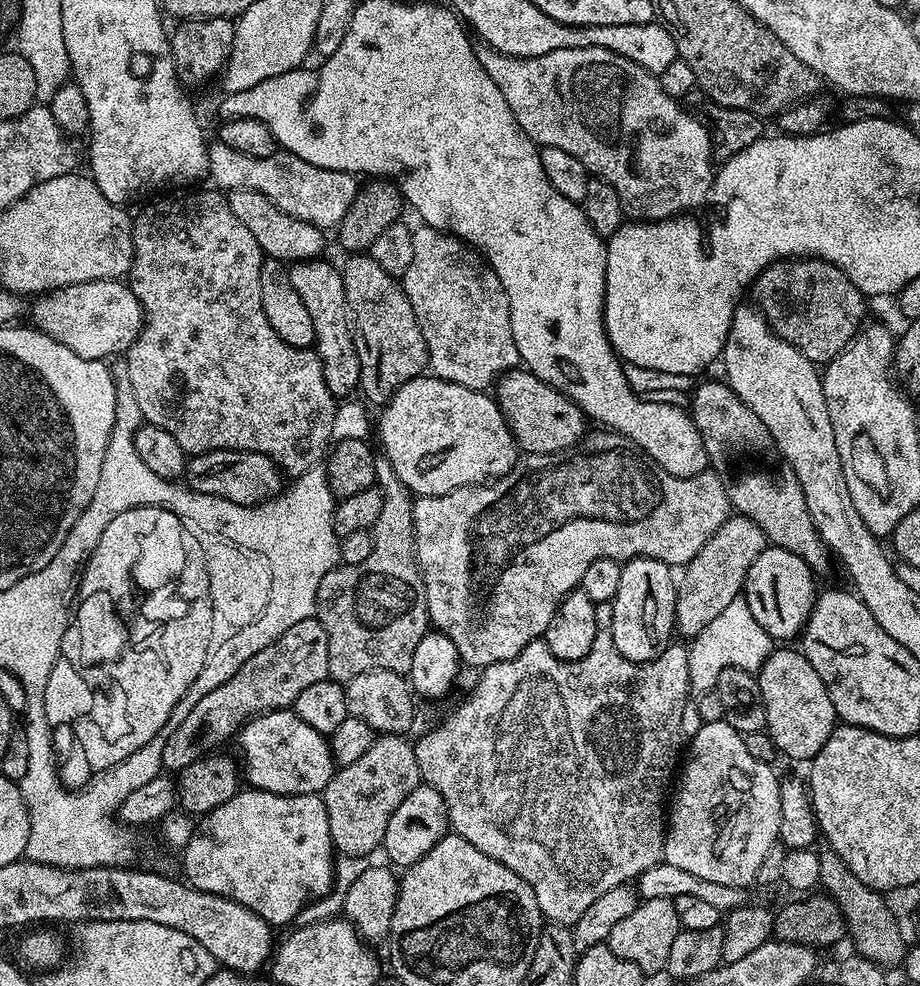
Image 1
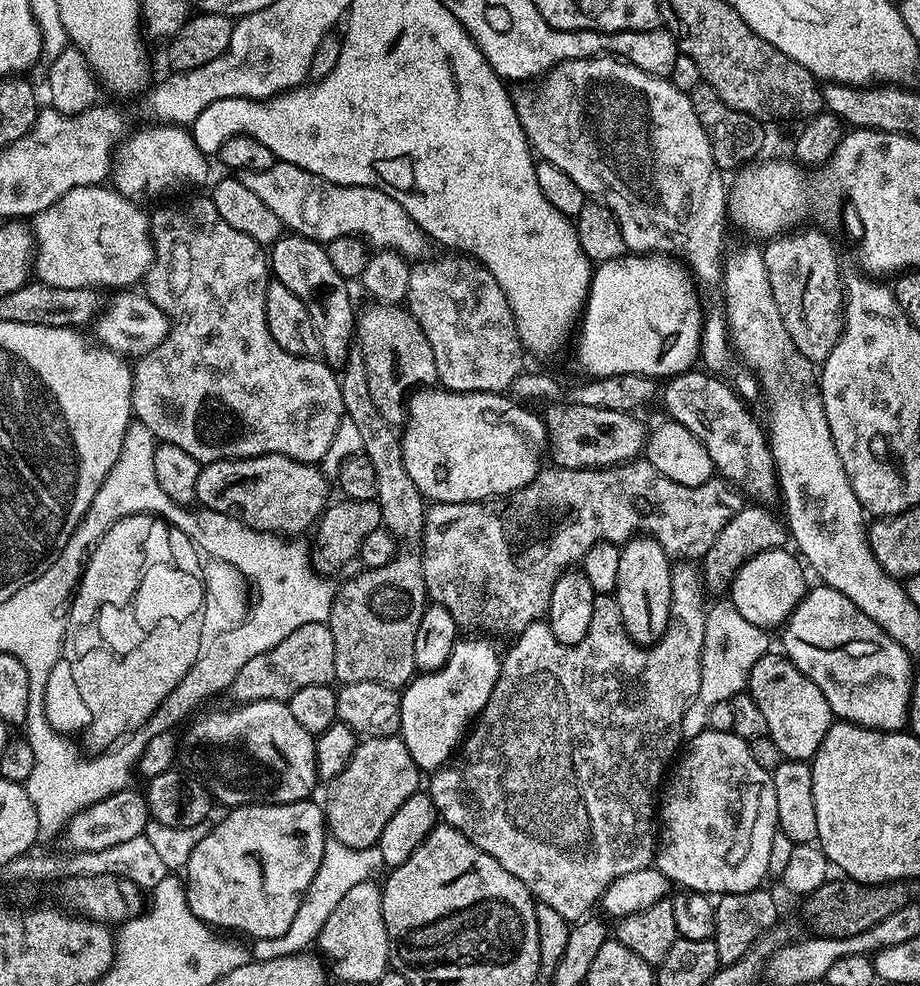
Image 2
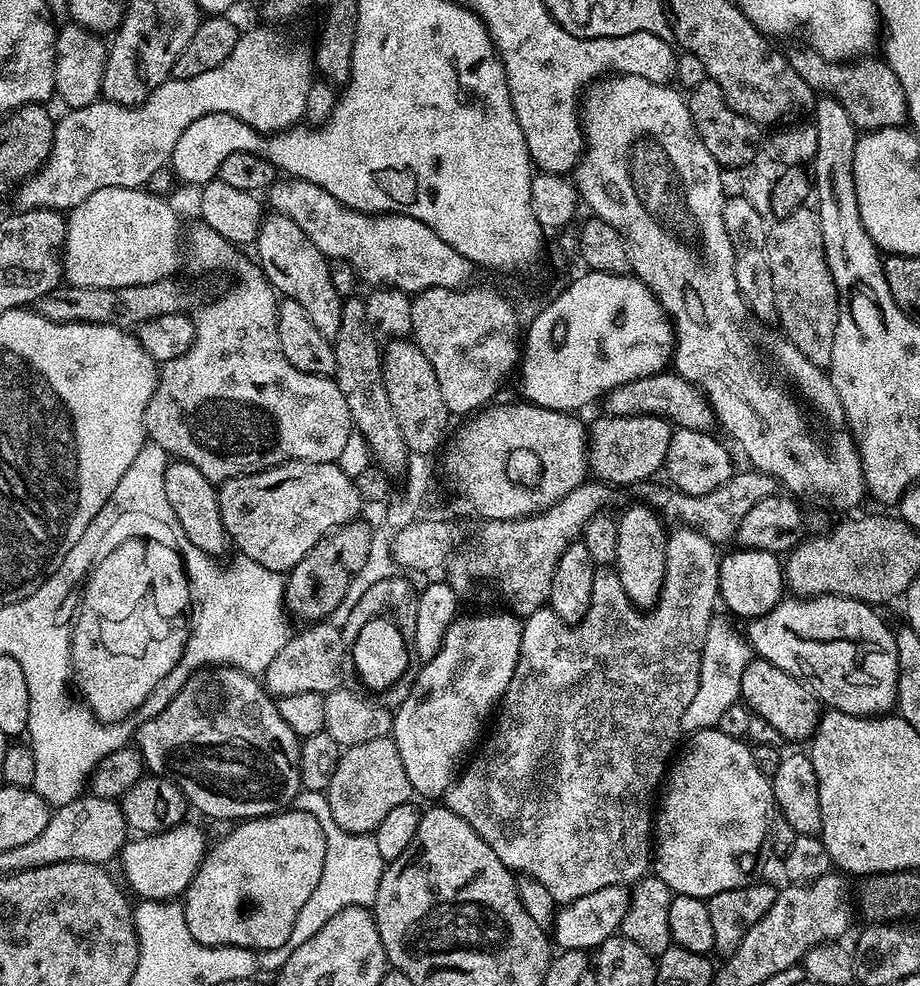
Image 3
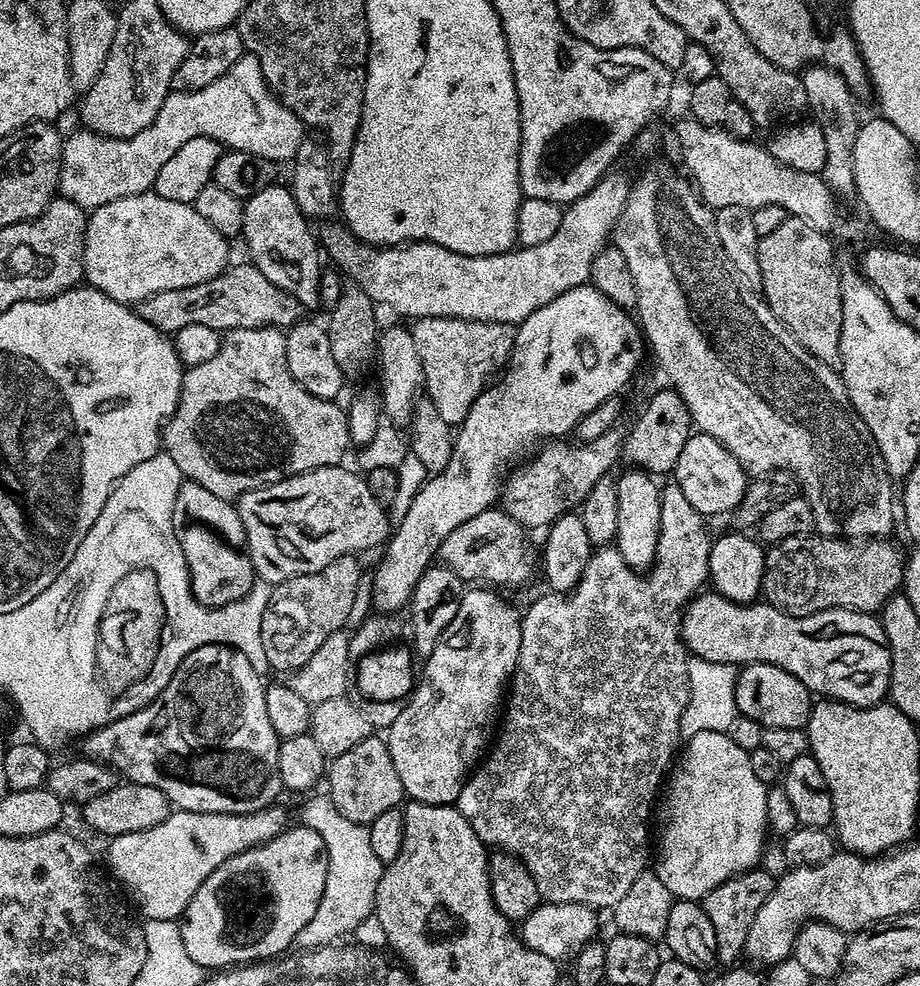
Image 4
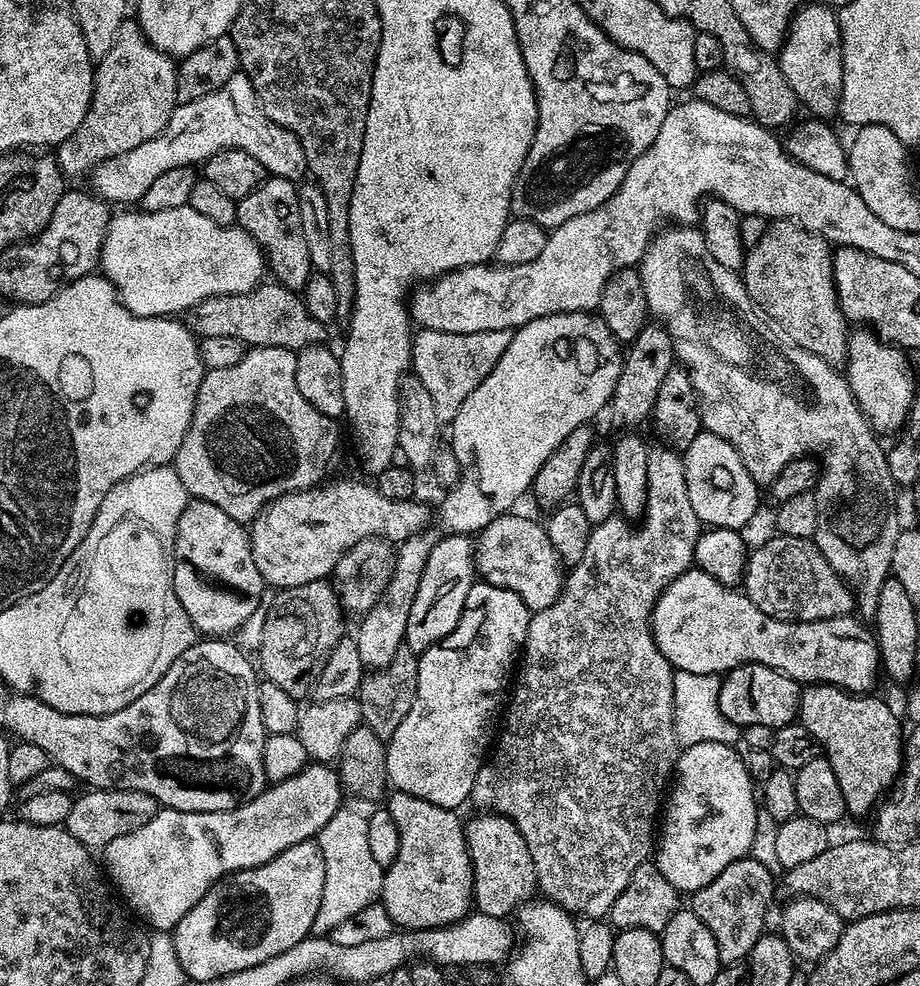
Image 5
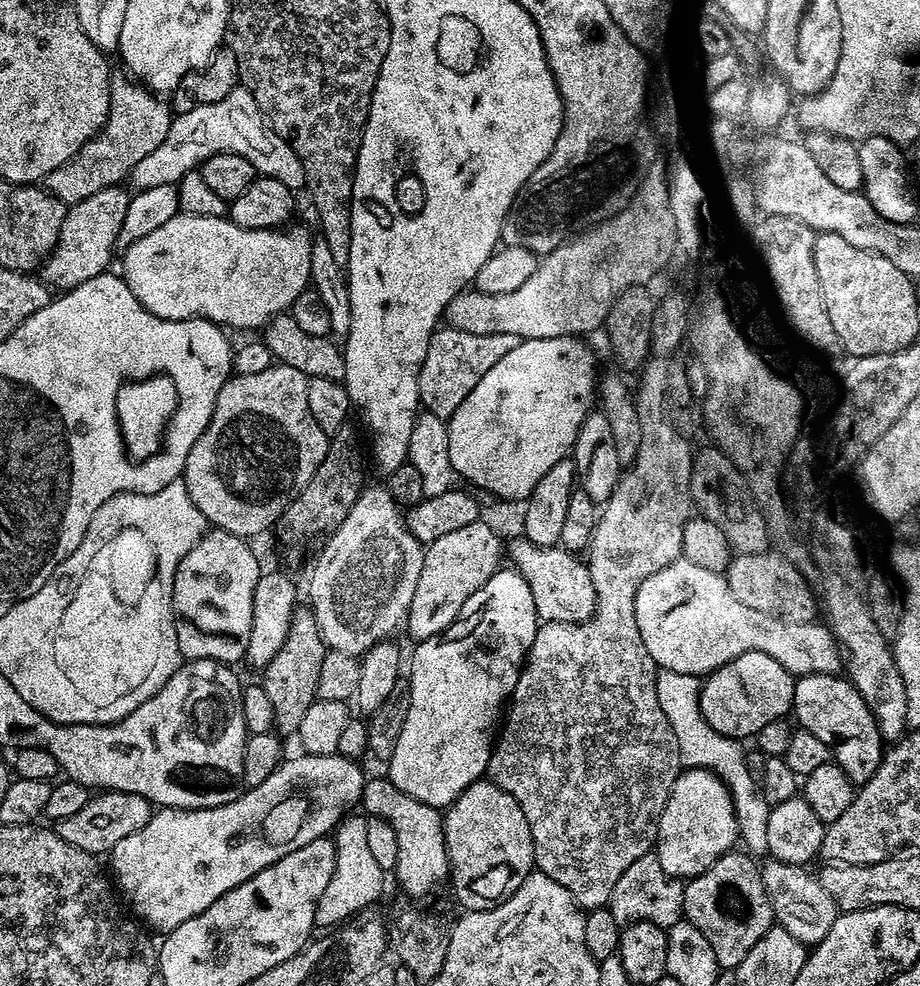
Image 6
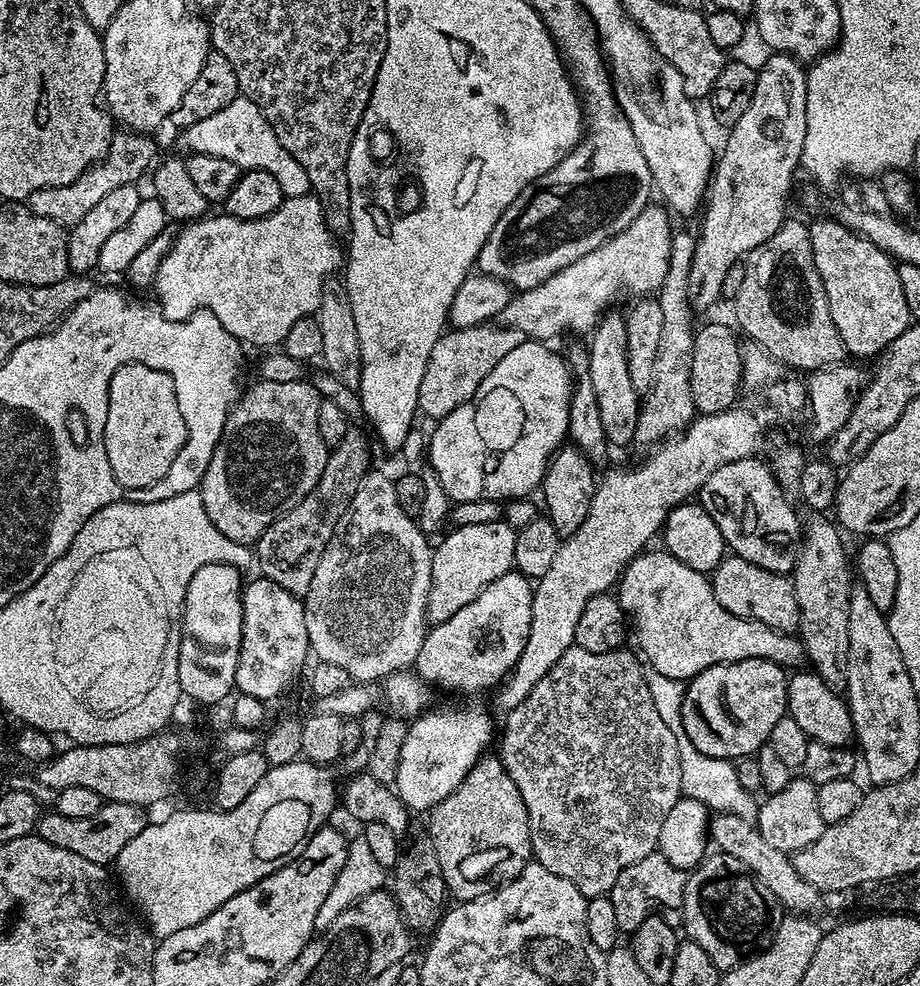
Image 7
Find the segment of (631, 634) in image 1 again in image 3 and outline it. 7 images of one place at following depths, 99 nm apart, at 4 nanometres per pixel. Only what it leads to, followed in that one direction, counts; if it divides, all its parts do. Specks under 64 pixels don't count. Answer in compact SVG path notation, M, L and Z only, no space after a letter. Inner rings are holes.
M647 503L632 504L624 513L619 513L616 529L618 530L618 554L614 570L622 582L622 590L626 590L626 598L641 610L647 610L660 600L660 591L666 570L666 546L668 545L668 532L664 528L665 521L661 519L655 508Z

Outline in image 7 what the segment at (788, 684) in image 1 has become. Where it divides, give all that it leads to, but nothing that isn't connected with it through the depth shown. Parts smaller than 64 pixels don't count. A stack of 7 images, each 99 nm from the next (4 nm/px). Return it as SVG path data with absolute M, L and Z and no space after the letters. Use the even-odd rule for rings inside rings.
M739 660L733 664L715 664L687 681L682 698L682 726L702 754L731 760L751 756L765 747L770 730L786 715L788 710L788 676L785 669L769 660Z

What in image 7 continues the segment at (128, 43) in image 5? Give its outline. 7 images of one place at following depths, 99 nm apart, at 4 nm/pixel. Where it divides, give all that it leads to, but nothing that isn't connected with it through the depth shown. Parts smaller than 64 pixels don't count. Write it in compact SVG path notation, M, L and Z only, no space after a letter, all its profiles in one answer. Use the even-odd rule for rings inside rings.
M131 130L117 131L108 147L107 156L100 163L87 168L77 180L66 186L50 186L34 190L34 194L30 194L27 198L28 207L42 210L44 216L50 218L50 222L58 222L64 229L71 230L75 224L82 222L82 218L86 218L87 212L106 194L118 190L118 186L136 184L139 176L144 171L145 175L153 167L157 156L156 144L152 139L151 135Z

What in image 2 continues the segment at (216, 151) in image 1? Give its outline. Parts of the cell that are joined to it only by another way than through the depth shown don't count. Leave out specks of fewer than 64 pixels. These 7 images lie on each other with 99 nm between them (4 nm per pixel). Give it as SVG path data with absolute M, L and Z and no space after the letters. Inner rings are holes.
M283 162L276 163L270 170L241 172L238 178L249 190L254 190L254 194L258 194L270 210L274 210L285 229L295 235L318 240L325 246L336 238L358 236L373 249L398 252L405 258L420 258L427 253L424 251L430 245L429 237L383 188L338 186L334 182L326 182L326 178L318 174L310 174L310 170Z

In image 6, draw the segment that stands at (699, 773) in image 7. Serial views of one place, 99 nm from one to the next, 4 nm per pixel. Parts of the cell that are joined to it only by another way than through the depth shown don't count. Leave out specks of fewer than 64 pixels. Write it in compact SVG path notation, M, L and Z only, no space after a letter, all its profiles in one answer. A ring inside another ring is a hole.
M663 670L656 673L658 706L662 706L662 714L666 714L666 718L670 722L670 730L674 730L681 765L684 768L706 768L710 772L715 772L727 784L728 793L732 795L734 802L739 843L753 857L763 857L768 850L766 822L770 806L760 793L760 786L754 782L754 778L750 778L750 774L746 770L745 745L739 740L732 739L731 736L718 734L718 730L714 730L710 726L710 722L706 722L704 712L700 708L701 687L702 680L698 676Z

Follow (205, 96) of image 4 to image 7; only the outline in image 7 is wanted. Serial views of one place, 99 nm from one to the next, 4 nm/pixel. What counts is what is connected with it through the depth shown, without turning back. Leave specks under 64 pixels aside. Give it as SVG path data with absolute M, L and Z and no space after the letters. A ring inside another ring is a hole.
M243 94L237 96L234 102L230 102L230 106L222 106L222 110L218 110L218 114L210 114L210 118L202 118L202 122L194 122L194 126L183 129L179 136L180 144L186 150L185 153L218 154L218 158L230 158L230 162L234 162L242 170L250 168L266 170L266 174L273 176L277 180L278 186L282 186L285 197L306 196L312 191L310 178L306 178L306 170L302 166L298 166L298 158L294 158L294 154L290 154L290 150L281 146L260 107Z

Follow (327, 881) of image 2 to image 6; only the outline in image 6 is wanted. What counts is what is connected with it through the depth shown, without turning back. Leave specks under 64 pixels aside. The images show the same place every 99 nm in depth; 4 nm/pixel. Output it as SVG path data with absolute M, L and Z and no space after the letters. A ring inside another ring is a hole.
M349 814L336 825L334 835L334 874L330 878L318 906L314 910L314 922L320 930L332 930L353 918L359 917L363 908L368 908L384 892L386 873L378 866L366 846L366 822L364 814Z

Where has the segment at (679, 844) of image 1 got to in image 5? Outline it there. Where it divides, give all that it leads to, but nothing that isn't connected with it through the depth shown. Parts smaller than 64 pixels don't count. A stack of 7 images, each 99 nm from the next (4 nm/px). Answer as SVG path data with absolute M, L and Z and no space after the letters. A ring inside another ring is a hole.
M698 742L684 748L676 757L670 791L658 824L654 863L662 870L666 882L681 894L702 890L702 886L714 882L726 866L751 853L758 792L746 770L743 755L736 751L733 745L722 742Z

